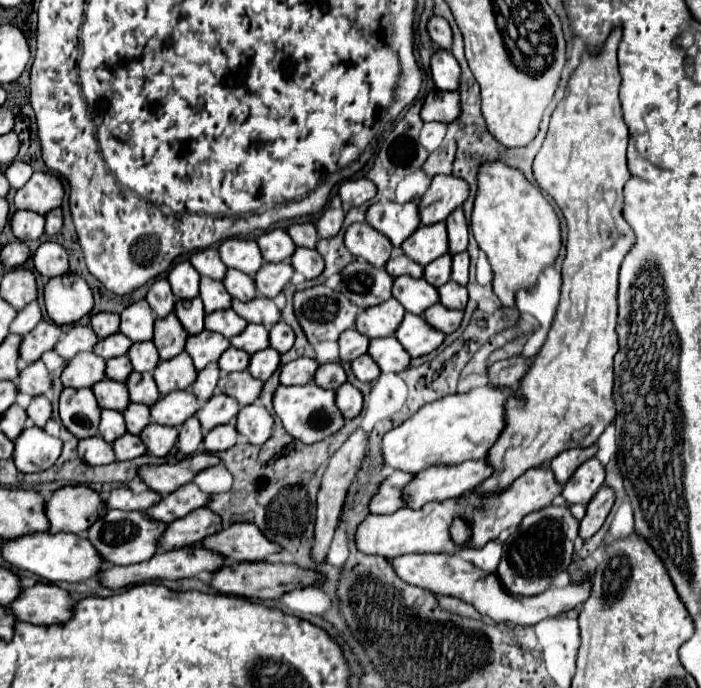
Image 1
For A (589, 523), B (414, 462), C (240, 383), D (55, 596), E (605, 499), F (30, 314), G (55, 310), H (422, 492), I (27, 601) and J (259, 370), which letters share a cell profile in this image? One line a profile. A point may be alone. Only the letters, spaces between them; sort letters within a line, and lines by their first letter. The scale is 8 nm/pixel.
A E
B
C
D I
F
G
H
J

